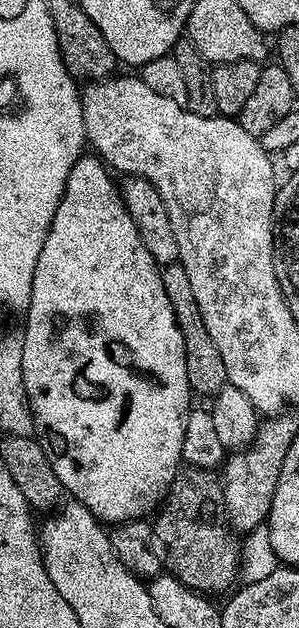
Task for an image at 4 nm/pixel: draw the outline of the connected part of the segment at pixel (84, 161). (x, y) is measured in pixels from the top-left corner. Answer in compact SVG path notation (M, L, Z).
M84 155L73 163L73 171L69 171L69 179L61 195L61 203L57 203L57 211L53 215L51 237L45 243L42 259L37 263L34 288L36 306L29 315L27 354L23 357L23 366L27 369L29 400L35 401L37 427L33 430L34 436L45 455L51 458L53 471L64 490L103 523L122 523L146 518L147 512L151 508L152 512L166 497L175 474L180 472L184 464L185 423L187 414L193 408L191 384L185 371L185 339L173 315L173 303L169 303L169 295L165 295L161 267L155 262L153 255L149 255L149 247L145 247L137 231L137 223L133 223L127 204L123 201L120 186L117 181L115 185L114 179L116 180L112 170L98 156Z

